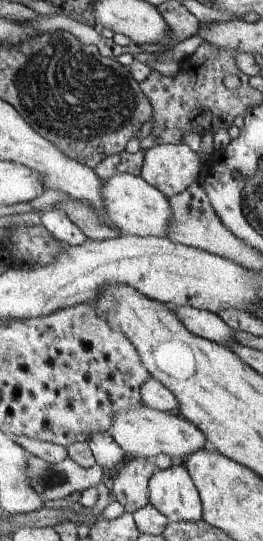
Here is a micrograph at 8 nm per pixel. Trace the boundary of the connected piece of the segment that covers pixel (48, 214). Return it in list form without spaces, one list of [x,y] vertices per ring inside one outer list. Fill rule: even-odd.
[[[54,205],[37,211],[41,223],[55,239],[65,241],[71,246],[81,245],[87,239],[87,236],[75,225],[75,222],[70,220],[63,208],[56,208]]]

